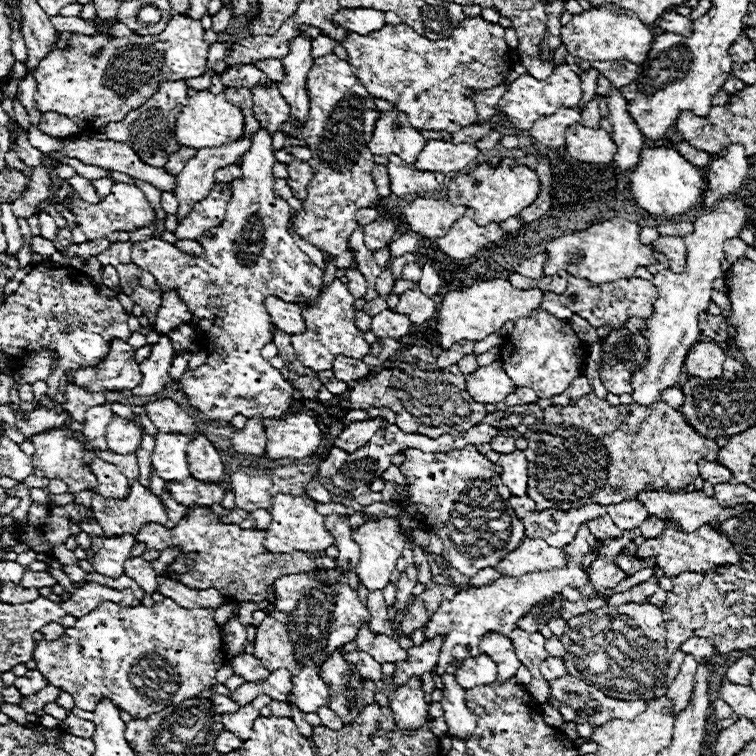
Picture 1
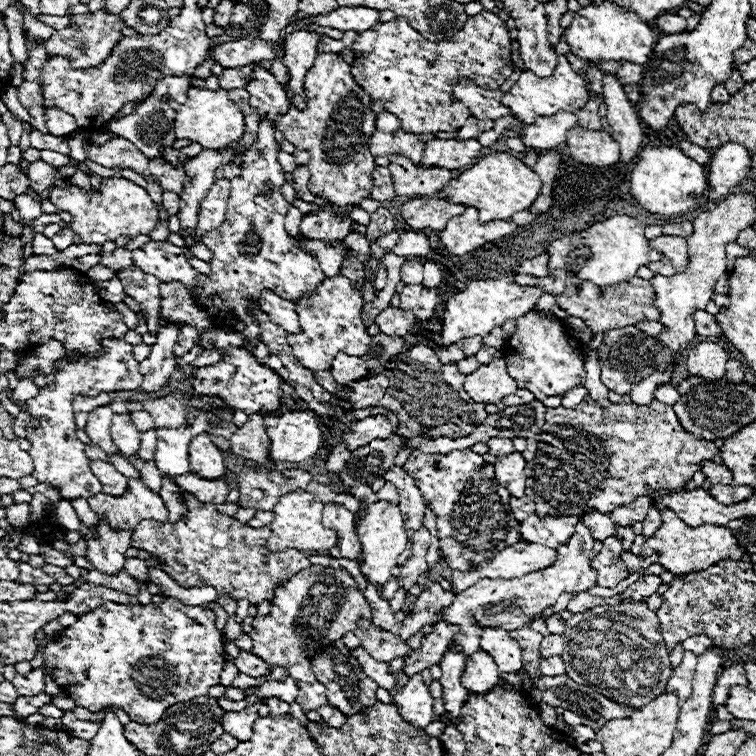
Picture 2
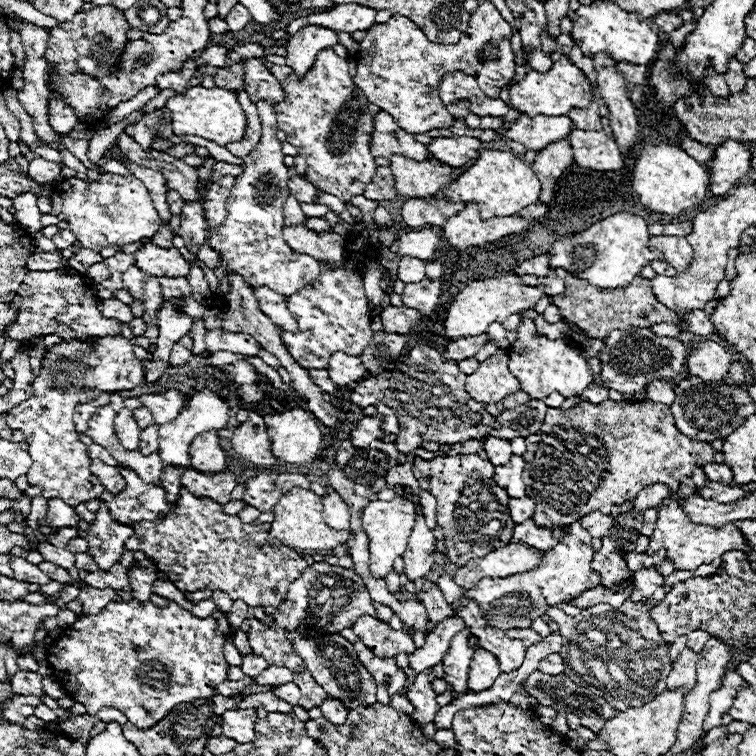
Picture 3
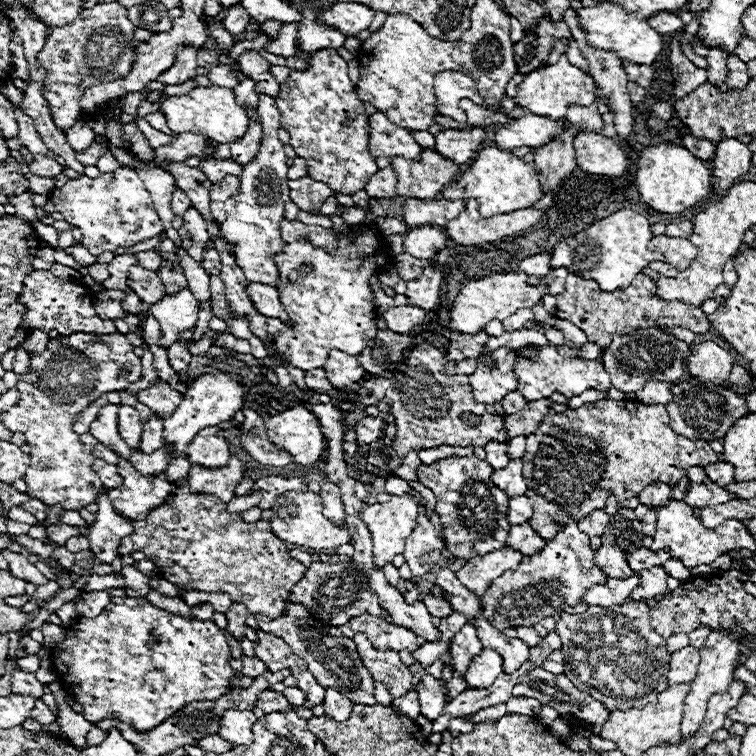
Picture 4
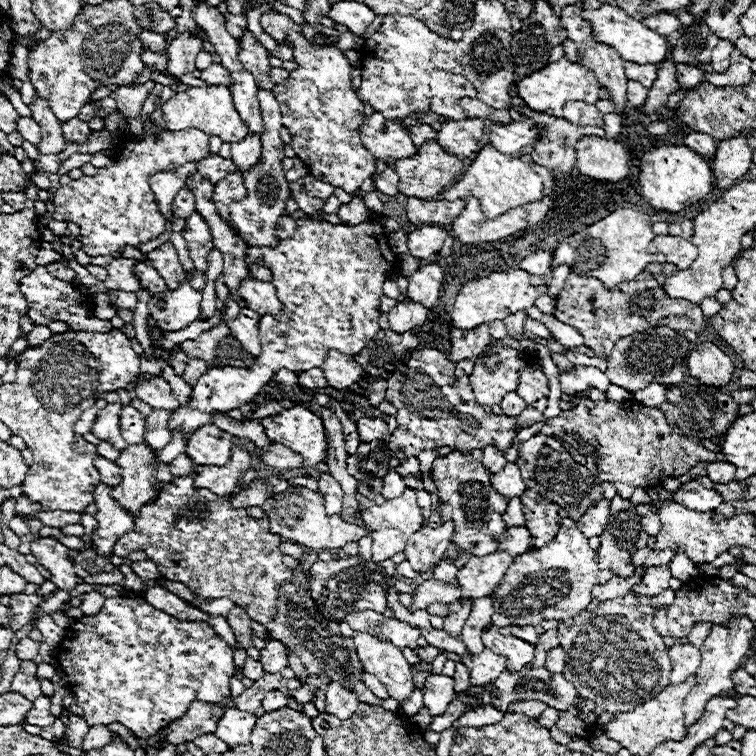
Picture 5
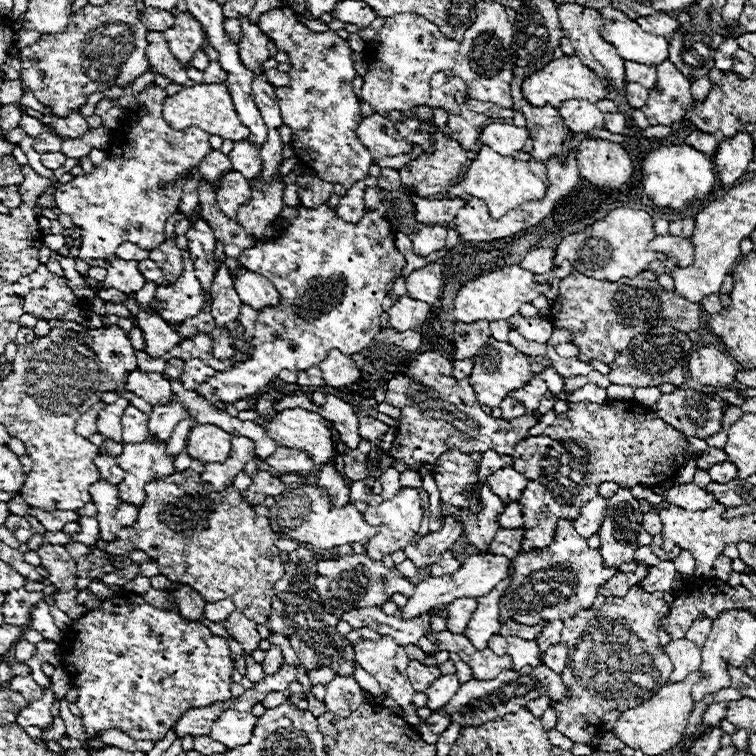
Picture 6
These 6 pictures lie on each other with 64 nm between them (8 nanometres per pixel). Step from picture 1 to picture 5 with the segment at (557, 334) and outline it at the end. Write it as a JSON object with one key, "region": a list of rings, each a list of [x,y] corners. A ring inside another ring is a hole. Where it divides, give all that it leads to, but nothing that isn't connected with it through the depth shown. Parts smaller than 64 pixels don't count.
{"region":[[[530,356],[530,362],[520,370],[520,384],[516,392],[526,404],[546,398],[550,394],[548,378],[542,372],[542,362],[536,356]],[[576,366],[572,370],[558,370],[558,374],[560,374],[558,378],[560,378],[562,392],[570,396],[584,392],[586,388],[596,388],[600,392],[606,392],[610,384],[608,376],[594,366]]]}

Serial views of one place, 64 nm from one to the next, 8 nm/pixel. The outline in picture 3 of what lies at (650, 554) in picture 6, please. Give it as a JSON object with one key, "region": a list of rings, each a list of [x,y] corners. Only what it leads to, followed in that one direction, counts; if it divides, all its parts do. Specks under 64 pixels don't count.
{"region":[[[660,550],[652,555],[628,552],[624,558],[626,558],[626,564],[630,566],[630,570],[636,572],[636,570],[640,570],[640,568],[649,568],[656,566],[656,564],[662,564],[666,559],[666,551]]]}

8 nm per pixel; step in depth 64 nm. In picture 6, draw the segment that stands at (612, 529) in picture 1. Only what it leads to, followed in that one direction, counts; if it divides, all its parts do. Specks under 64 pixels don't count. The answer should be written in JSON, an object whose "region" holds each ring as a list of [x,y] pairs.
{"region":[[[594,496],[580,512],[580,516],[574,520],[574,528],[578,530],[578,534],[582,534],[584,538],[590,538],[594,534],[598,534],[602,520],[606,518],[606,498],[602,496]]]}

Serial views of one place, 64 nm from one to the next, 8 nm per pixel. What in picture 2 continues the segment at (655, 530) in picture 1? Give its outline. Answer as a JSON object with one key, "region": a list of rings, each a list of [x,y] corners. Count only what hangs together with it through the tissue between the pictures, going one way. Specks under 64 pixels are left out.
{"region":[[[650,510],[650,514],[646,516],[646,520],[642,522],[644,524],[644,530],[642,530],[642,536],[654,536],[658,532],[658,528],[662,526],[662,520],[660,520],[660,512],[658,510]]]}

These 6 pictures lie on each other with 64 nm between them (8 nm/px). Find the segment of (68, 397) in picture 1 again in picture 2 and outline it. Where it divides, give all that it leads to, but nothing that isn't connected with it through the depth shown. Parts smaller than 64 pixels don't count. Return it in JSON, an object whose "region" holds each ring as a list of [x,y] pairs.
{"region":[[[76,394],[74,400],[72,400],[72,414],[74,414],[74,422],[78,428],[84,428],[86,426],[86,418],[88,418],[88,412],[98,408],[98,406],[106,406],[110,404],[110,398],[108,394],[98,394],[98,396],[92,396],[92,398],[86,398],[82,394]]]}

